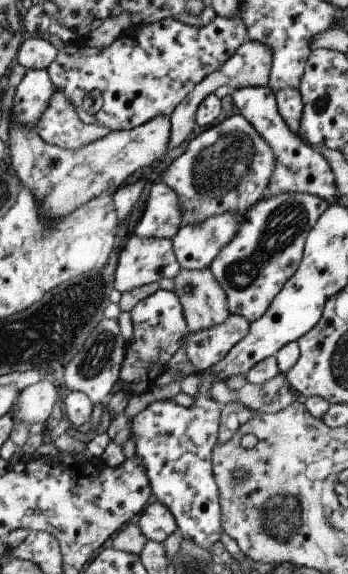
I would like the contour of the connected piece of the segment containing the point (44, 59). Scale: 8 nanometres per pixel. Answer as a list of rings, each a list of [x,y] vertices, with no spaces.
[[[40,37],[26,38],[16,51],[16,62],[26,69],[45,69],[58,50],[48,40]]]

